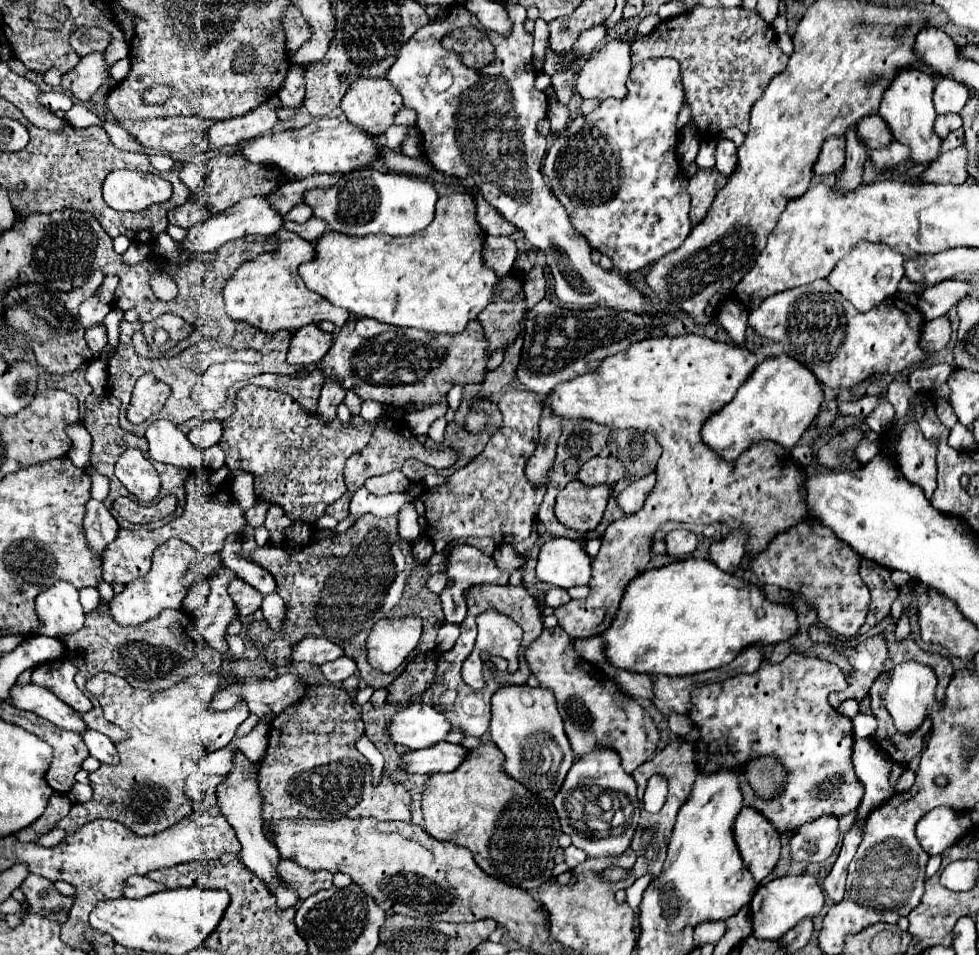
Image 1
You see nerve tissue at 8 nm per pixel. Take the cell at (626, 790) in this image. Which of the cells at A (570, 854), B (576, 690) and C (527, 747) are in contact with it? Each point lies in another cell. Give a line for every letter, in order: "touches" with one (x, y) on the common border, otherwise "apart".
A: touches (580, 848)
B: touches (610, 748)
C: touches (563, 780)

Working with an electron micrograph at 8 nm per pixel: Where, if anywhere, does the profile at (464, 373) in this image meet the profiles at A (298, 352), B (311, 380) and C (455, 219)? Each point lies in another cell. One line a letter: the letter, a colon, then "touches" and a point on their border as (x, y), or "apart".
A: touches (328, 350)
B: touches (322, 371)
C: touches (414, 327)

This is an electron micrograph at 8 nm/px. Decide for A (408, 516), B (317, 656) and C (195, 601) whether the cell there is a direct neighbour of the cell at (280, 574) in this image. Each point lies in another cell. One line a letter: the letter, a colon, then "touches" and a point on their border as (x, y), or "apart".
A: touches (398, 533)
B: touches (316, 636)
C: apart

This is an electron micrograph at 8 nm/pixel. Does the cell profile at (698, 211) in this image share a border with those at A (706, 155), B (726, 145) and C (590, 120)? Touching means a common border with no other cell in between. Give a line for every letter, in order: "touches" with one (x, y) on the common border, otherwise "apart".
A: touches (707, 168)
B: touches (720, 171)
C: touches (689, 201)

